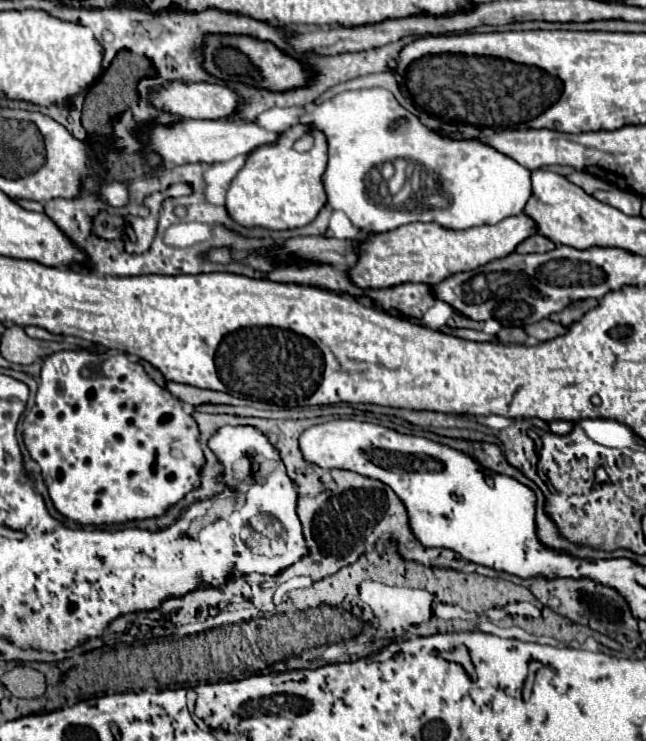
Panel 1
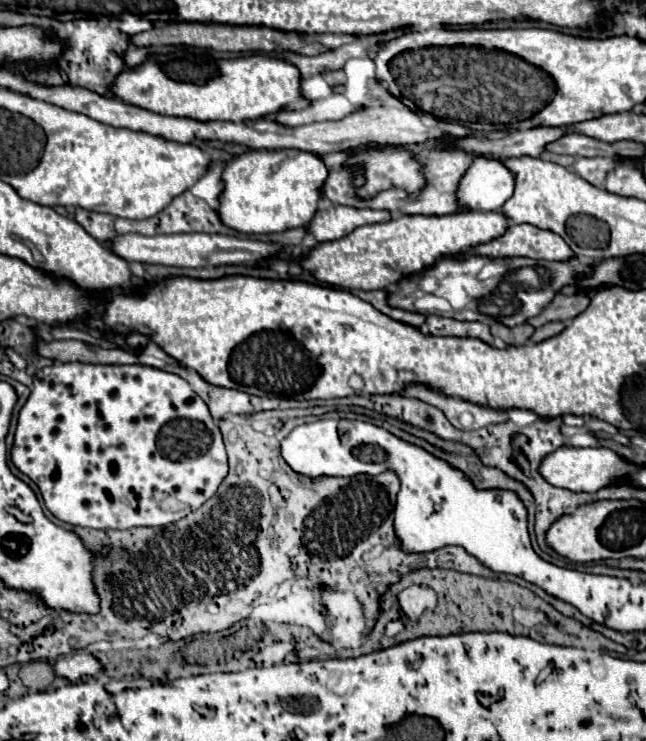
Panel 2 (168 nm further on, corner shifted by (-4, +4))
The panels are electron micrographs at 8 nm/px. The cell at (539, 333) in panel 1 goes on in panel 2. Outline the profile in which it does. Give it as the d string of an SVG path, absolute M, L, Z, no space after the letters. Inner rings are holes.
M549 322L533 332L533 342L543 342L543 340L559 334L563 328L565 328L565 322Z

